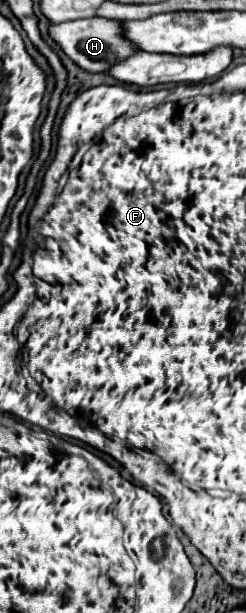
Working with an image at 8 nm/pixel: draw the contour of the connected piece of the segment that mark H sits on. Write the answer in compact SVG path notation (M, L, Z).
M90 17L90 19L76 19L76 21L66 21L58 25L50 25L48 33L50 37L60 45L60 49L84 71L90 73L102 73L114 63L130 57L136 53L136 47L122 37L122 23L120 21L110 21L102 17Z

